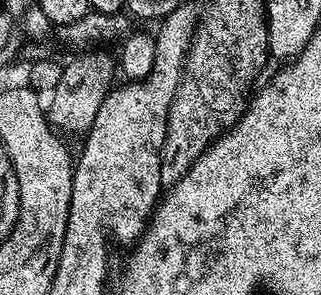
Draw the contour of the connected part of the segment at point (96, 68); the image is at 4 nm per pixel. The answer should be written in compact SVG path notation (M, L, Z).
M107 50L85 52L71 58L65 64L61 80L56 88L49 93L45 104L45 115L52 128L60 133L79 132L86 134L93 126L93 118L97 118L97 110L101 110L101 102L113 87L111 79L117 76L117 60Z

